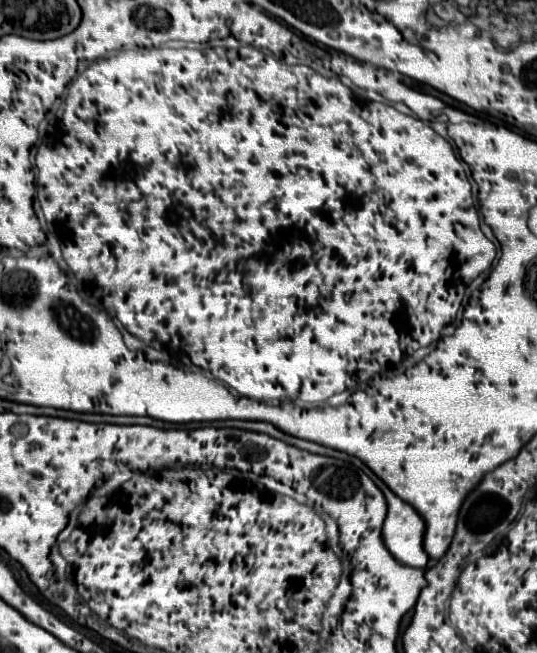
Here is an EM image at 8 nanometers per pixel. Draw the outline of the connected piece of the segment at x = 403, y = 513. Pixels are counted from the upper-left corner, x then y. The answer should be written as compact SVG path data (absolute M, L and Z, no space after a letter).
M377 478L375 482L387 496L387 504L389 504L389 512L383 528L385 546L401 564L425 568L429 562L429 556L423 548L423 536L425 536L423 518L417 514L413 506L409 506L399 496L395 496L383 484L383 480Z

